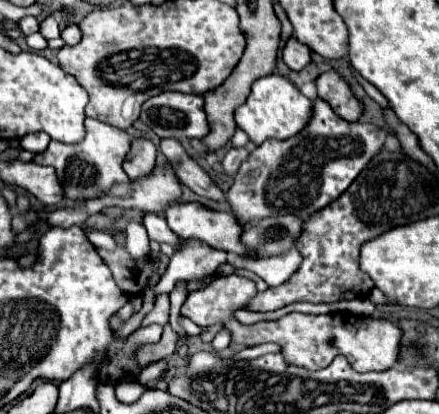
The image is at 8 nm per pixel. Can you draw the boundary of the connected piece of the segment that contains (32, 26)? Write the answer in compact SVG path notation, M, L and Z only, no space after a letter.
M25 16L25 18L21 18L17 24L19 24L19 30L21 30L25 36L29 36L29 34L33 34L33 32L39 30L39 22L37 22L37 18L33 18L33 16Z

